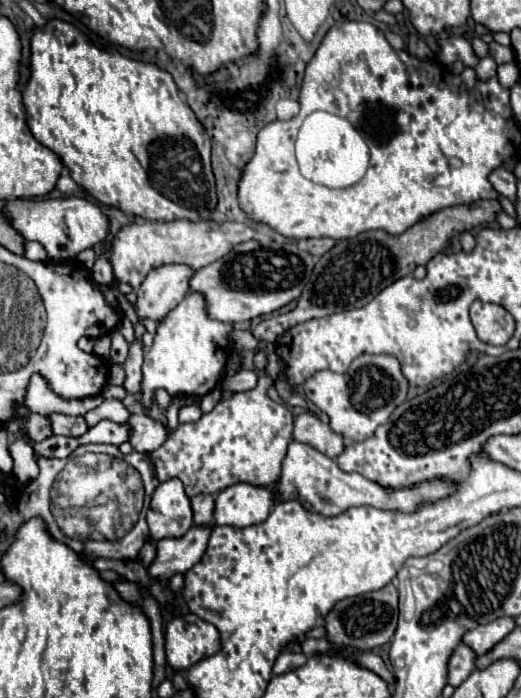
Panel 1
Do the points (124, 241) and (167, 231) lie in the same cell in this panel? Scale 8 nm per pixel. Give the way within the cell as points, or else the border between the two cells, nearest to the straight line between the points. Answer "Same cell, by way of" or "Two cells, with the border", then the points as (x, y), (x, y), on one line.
Same cell, by way of (130, 236)

